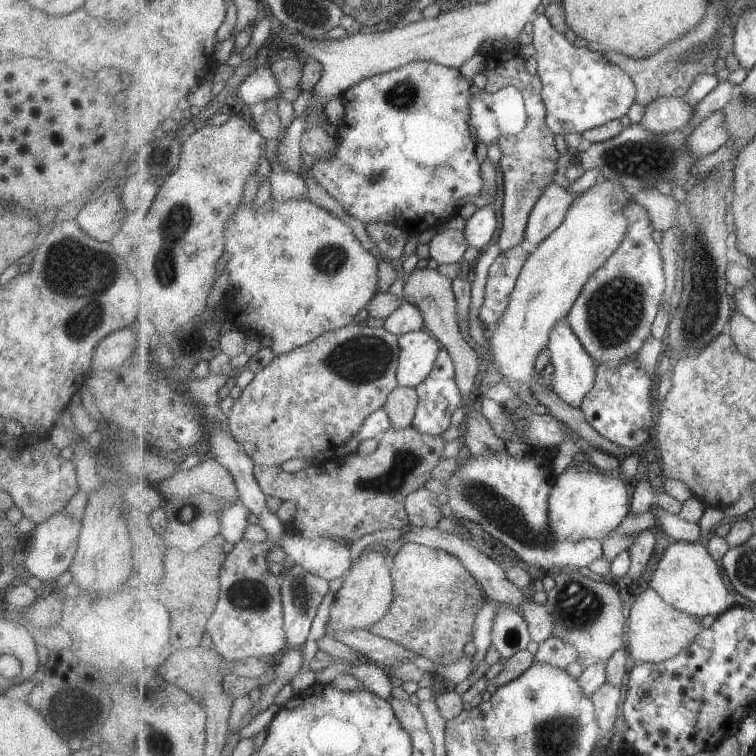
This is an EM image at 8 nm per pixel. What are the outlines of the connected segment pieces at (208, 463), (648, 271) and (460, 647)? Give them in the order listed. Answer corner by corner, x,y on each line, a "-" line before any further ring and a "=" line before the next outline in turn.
210,455
199,466
191,470
181,469
178,473
155,485
167,500
213,494
234,504
242,502
235,476
=
637,201
629,202
625,206
625,216
629,222
629,230
625,234
625,240
621,242
621,246
617,248
615,254
609,258
609,262
605,262
596,273
585,284
581,291
580,297
573,305
569,316
569,324
575,330
575,334
583,343
587,354
595,360
595,364
615,364
618,365
624,360
634,358
641,350
645,340
653,339
651,335
651,326
653,320
659,312
659,305
665,292
665,266
662,257
662,248
660,244
653,240
653,232
657,230
645,210
645,206
=
404,543
391,560
395,600
389,606
389,612
383,616
383,620
371,626
369,631
421,654
431,662
435,662
437,666
451,666
453,662
461,660
467,642
475,638
477,616
487,602
481,584
475,578
476,573
469,572
467,566
461,560
457,560
457,556
452,556
445,550
415,543

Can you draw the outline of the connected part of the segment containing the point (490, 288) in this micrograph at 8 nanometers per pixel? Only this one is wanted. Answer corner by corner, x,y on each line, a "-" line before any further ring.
517,245
511,250
503,251
489,267
484,302
479,312
482,327
491,330
503,318
511,292
517,286
517,280
523,272
525,262
531,256
523,246

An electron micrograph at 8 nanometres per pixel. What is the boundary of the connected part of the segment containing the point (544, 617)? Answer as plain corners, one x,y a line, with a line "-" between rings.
528,600
525,604
519,604
519,611
525,617
529,625
529,634
531,640
541,644
548,638
553,637
553,628
557,626
555,618
548,612
546,604
538,604
532,600

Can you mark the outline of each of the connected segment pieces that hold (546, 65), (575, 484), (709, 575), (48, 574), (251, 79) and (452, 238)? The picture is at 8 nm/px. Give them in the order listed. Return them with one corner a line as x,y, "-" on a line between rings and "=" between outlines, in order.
546,15
533,19
533,46
537,50
537,74
543,83
542,97
547,108
547,126
555,134
583,134
629,114
636,103
637,84
617,64
607,60
605,50
590,45
575,47
557,32
=
583,467
575,473
563,471
556,477
555,486
549,498
549,524
551,532
569,542
581,542
583,539
605,540
631,510
631,492
629,486
619,478
605,476
602,472
586,471
=
701,536
697,542
674,541
664,551
661,559
657,564
657,568
651,576
649,586
654,588
664,599
665,602
675,606
681,612
693,614
697,618
705,618
705,616
720,617
724,612
734,606
735,596
727,588
723,574
721,574
721,566
717,564
717,559
709,552
705,542
700,542
704,536
=
78,490
61,512
53,514
49,520
35,525
32,540
29,540
29,550
25,552
25,560
23,560
23,568
26,568
29,575
39,580
56,580
59,575
68,570
77,550
78,536
87,500
88,494
=
271,67
255,68
237,89
237,95
248,105
280,98
280,86
=
447,229
435,234
429,242
428,252
438,264
455,264
470,247
464,229

